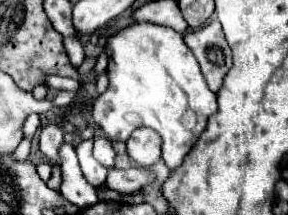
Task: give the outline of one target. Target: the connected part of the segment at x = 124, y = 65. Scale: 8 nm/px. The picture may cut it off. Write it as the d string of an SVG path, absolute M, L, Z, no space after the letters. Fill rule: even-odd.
M133 23L123 29L117 29L113 35L107 37L105 53L109 57L107 75L109 75L109 87L103 95L97 97L93 103L91 115L95 125L111 139L111 141L127 141L129 135L137 127L151 127L155 129L163 139L163 161L169 169L177 169L183 161L183 157L189 153L193 143L199 139L207 125L207 117L217 111L215 93L207 87L197 59L191 53L191 49L185 45L183 35L177 33L171 27L155 25L155 23Z

